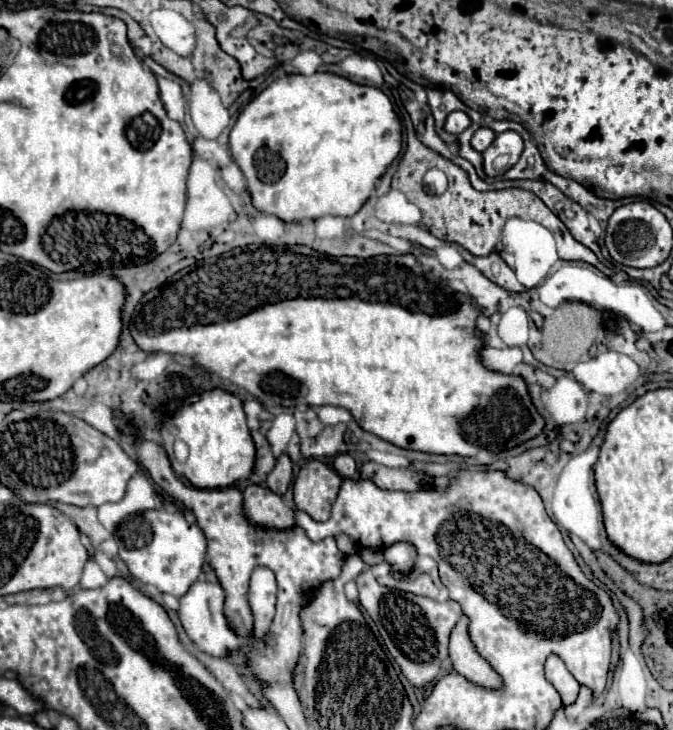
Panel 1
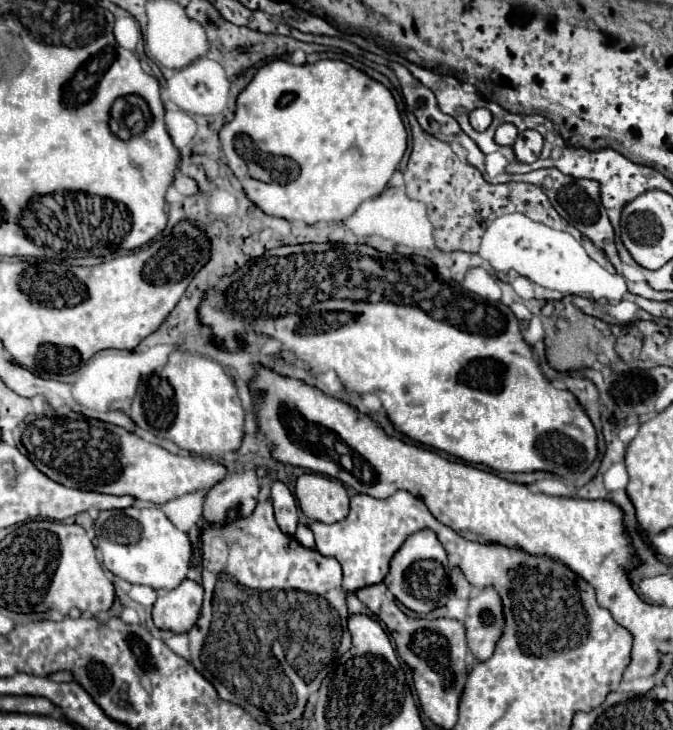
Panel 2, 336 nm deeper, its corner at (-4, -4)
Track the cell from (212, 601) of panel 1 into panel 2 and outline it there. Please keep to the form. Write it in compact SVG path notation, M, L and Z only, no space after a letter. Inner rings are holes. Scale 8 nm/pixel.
M185 579L175 589L159 591L159 597L153 605L153 621L159 629L187 633L199 617L201 601L203 587L195 581Z

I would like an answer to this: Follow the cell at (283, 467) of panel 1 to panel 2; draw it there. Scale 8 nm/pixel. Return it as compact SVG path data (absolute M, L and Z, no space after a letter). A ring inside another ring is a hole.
M275 481L271 485L271 501L275 507L275 519L277 519L279 527L283 529L283 533L293 537L297 531L297 525L299 525L299 515L297 515L295 497L291 495L291 491L287 489L285 483Z

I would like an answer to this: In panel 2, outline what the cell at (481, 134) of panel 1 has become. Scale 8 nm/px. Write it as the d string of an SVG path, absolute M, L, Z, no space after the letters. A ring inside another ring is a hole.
M503 123L497 129L497 133L495 133L495 141L499 145L513 145L515 139L517 139L517 135L519 135L519 131L517 131L517 127L513 123Z

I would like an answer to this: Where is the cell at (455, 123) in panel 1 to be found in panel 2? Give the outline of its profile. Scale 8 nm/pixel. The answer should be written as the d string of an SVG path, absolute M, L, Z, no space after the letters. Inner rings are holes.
M475 109L475 111L471 111L469 121L471 121L471 125L473 125L477 131L485 131L485 129L491 125L493 115L491 115L489 109Z

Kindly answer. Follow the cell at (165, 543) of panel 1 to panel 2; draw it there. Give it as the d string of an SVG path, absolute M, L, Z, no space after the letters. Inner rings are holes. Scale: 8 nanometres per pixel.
M129 507L125 511L101 511L95 521L95 533L103 565L129 583L149 585L153 589L175 589L187 571L191 561L189 537L179 531L159 507Z

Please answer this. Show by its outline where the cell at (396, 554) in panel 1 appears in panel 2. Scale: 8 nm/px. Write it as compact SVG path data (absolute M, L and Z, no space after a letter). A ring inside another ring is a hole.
M421 529L421 531L413 533L413 535L409 535L407 541L401 545L401 549L391 559L391 569L389 569L389 573L387 573L383 583L387 585L387 589L395 595L395 599L399 603L403 603L407 609L411 609L415 613L429 613L429 611L433 611L433 607L435 609L441 607L443 597L451 591L451 579L449 579L447 553L445 553L443 545L439 543L435 531ZM419 561L427 561L427 563L425 563L425 573L421 573L421 579L419 579L419 585L417 585L415 583L417 581L415 579L415 571L419 571L417 569ZM445 565L447 565L447 569L445 569Z

